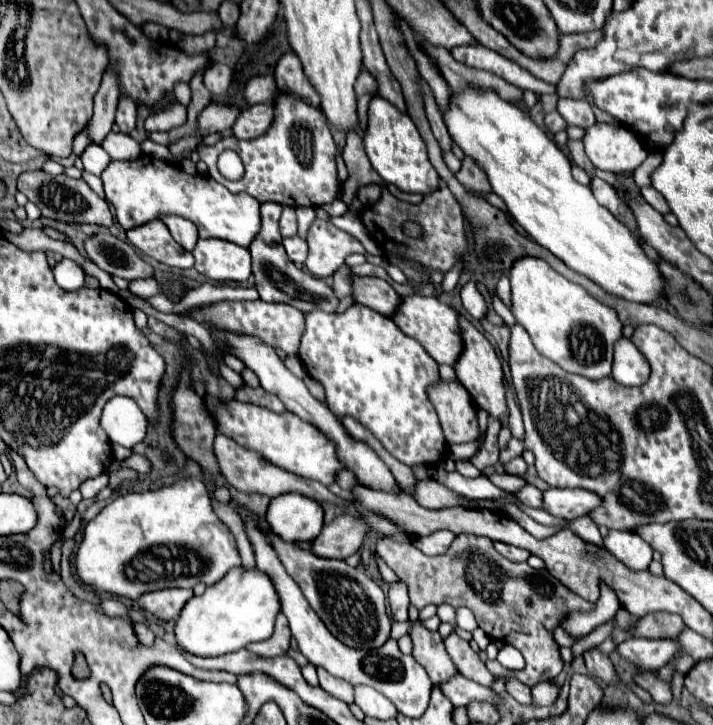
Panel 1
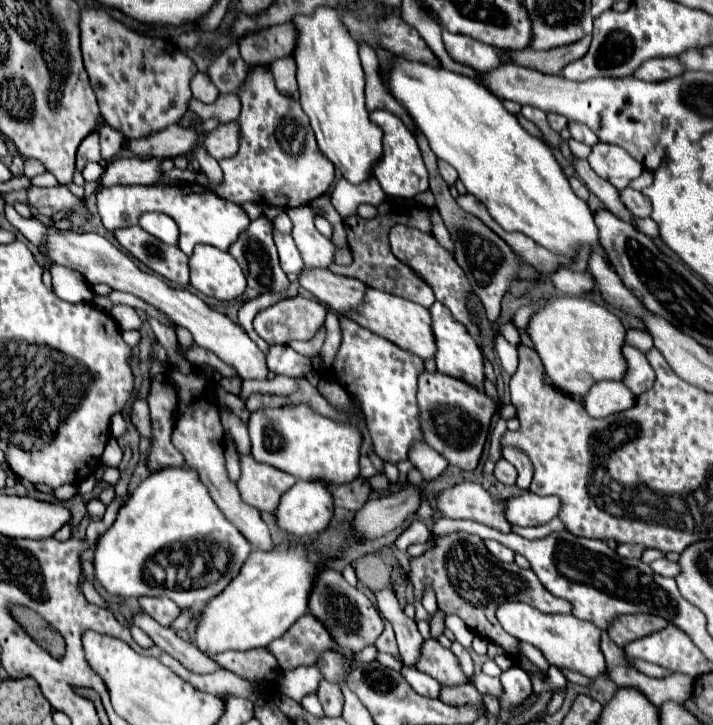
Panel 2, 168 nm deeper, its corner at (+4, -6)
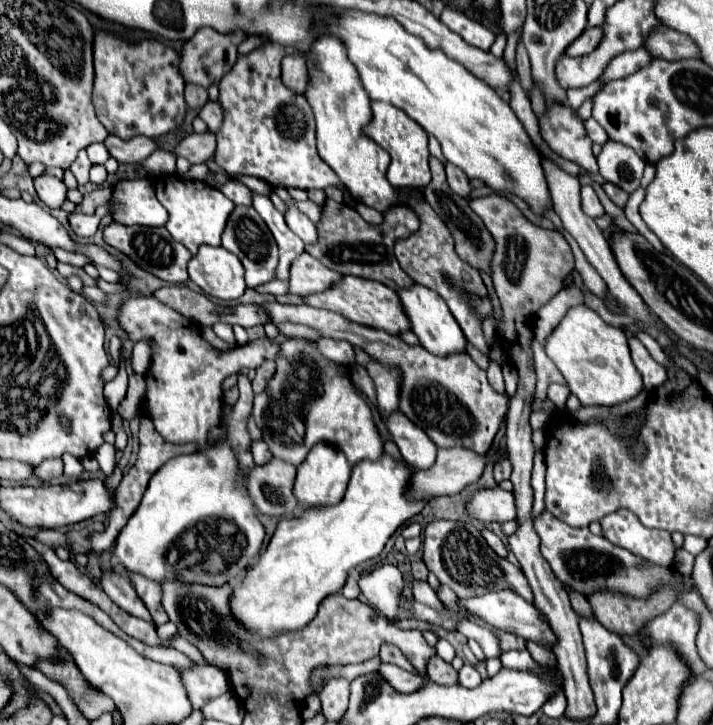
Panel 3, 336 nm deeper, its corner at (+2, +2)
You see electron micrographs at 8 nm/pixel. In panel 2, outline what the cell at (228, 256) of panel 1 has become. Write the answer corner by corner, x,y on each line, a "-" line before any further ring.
198,244
190,256
190,284
216,300
234,300
246,290
238,262
228,252
208,244

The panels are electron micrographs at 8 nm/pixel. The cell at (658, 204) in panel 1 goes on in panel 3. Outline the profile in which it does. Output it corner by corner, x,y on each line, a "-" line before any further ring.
610,182
602,184
602,188
606,190
606,194
610,196
610,200
612,200
616,206
620,206
620,208
624,208
624,206
626,206
626,202
628,202
630,194
626,194
622,188
618,188
616,184
610,184

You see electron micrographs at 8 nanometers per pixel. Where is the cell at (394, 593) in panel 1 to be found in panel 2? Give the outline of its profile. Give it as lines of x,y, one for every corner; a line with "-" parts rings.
386,622
386,628
384,628
384,632
380,634
380,638
376,640
374,646
378,648
378,652
386,652
386,654
390,654
390,656
394,656
394,658
398,658
402,662
402,656
400,656
398,648
396,648
396,636
394,636
394,630
392,630
390,622

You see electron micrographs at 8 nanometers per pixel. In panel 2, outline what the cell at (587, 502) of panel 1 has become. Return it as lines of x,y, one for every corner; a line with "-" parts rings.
522,492
504,504
504,516
512,526
546,524
558,516
558,510
560,500
556,496
536,496
532,492

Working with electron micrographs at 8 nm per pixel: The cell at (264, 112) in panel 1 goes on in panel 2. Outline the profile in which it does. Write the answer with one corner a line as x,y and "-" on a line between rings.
236,122
218,126
210,134
206,134
206,138
204,138
202,144
204,144
206,152
212,158
216,158
216,160
222,160
222,158
232,156
238,150
238,130
236,130

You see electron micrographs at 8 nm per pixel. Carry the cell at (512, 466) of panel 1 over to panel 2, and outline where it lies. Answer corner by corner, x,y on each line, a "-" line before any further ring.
502,458
502,460
496,464
496,468
494,468
494,476
496,476
498,482
512,486
512,484
516,482
516,468
514,468
508,460

